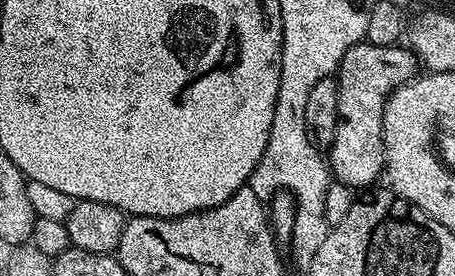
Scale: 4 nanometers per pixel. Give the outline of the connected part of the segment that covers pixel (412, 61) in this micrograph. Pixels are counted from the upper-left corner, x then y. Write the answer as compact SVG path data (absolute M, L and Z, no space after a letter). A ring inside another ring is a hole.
M368 42L352 45L340 61L338 81L338 120L334 140L328 152L328 166L333 178L346 187L366 187L383 174L386 146L382 140L382 111L386 98L400 85L415 78L420 71L417 55L402 45L381 47Z

